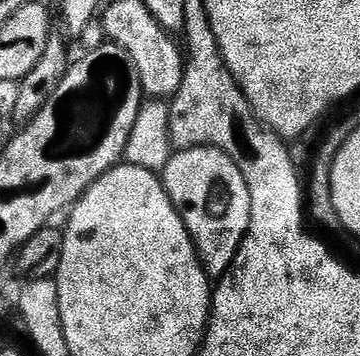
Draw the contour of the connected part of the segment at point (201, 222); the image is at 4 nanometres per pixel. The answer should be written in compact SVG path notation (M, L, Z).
M198 144L196 149L183 149L170 156L163 170L163 180L171 203L179 211L179 215L191 235L201 266L210 278L224 277L243 243L243 239L247 235L247 227L251 223L251 195L247 191L247 179L243 179L243 171L239 171L239 167L223 151Z

